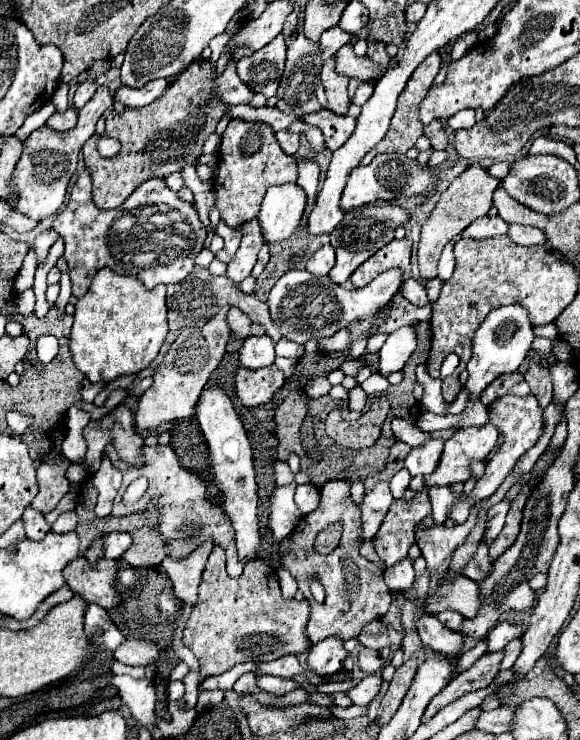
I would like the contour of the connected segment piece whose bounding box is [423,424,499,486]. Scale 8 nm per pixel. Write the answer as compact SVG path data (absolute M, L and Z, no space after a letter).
M471 426L457 428L449 440L445 440L443 454L433 474L423 476L429 486L449 486L453 482L469 480L469 462L485 460L487 454L495 448L499 440L499 432L495 426Z

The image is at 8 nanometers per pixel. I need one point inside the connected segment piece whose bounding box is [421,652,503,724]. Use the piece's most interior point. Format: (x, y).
(480, 675)

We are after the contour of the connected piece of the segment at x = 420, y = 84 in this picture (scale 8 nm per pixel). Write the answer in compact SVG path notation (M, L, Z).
M433 52L433 54L429 54L429 56L417 66L417 70L411 74L411 78L409 78L405 90L403 90L401 96L399 96L397 110L395 110L395 114L393 114L393 120L391 120L391 126L389 126L387 136L385 136L373 150L369 150L369 152L363 156L361 164L369 164L369 162L371 162L377 154L381 154L381 152L397 152L397 154L405 154L409 148L415 146L417 138L423 134L423 124L419 122L417 110L419 110L419 104L421 104L423 96L427 94L429 86L433 84L433 78L435 78L437 72L439 72L439 64L441 64L441 54L439 54L439 52Z

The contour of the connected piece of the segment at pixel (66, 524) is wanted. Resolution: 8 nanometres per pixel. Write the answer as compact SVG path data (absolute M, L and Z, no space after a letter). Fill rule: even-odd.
M71 510L71 512L59 514L59 518L57 518L55 524L51 526L51 530L53 530L53 532L59 532L59 534L65 534L65 532L75 530L75 526L77 526L77 514Z

